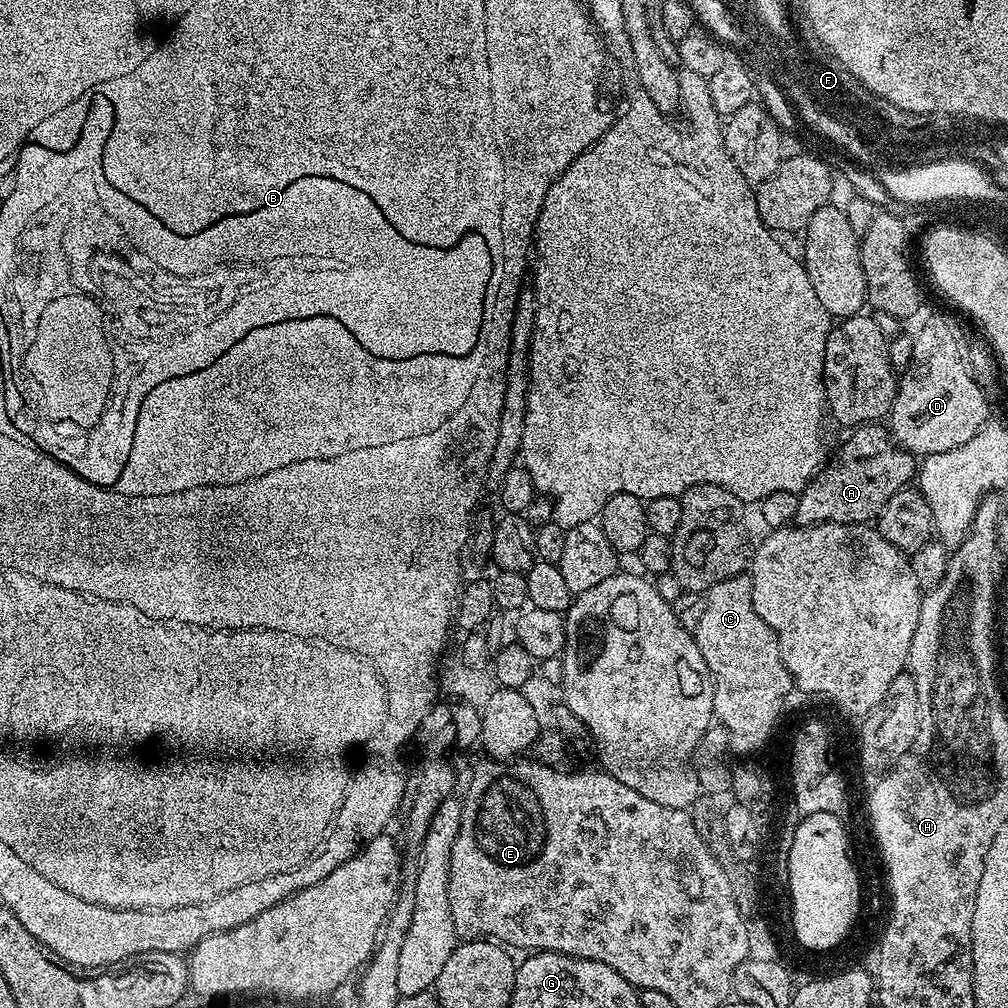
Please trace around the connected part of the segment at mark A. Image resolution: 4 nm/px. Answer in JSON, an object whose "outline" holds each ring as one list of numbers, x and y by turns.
{"outline":[[883,423,859,424,847,435,836,457,833,460,831,457,799,493,794,519,797,525,866,524,875,521,886,502,890,502,898,490,913,483,918,472,917,457,899,447]]}

